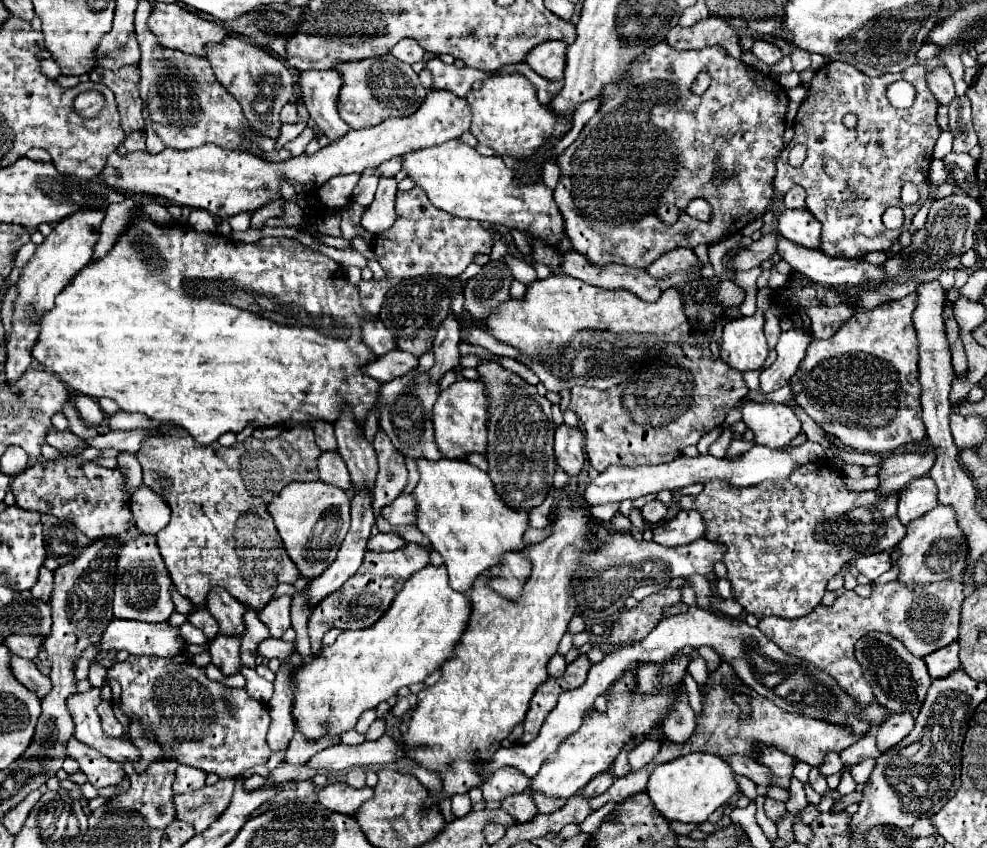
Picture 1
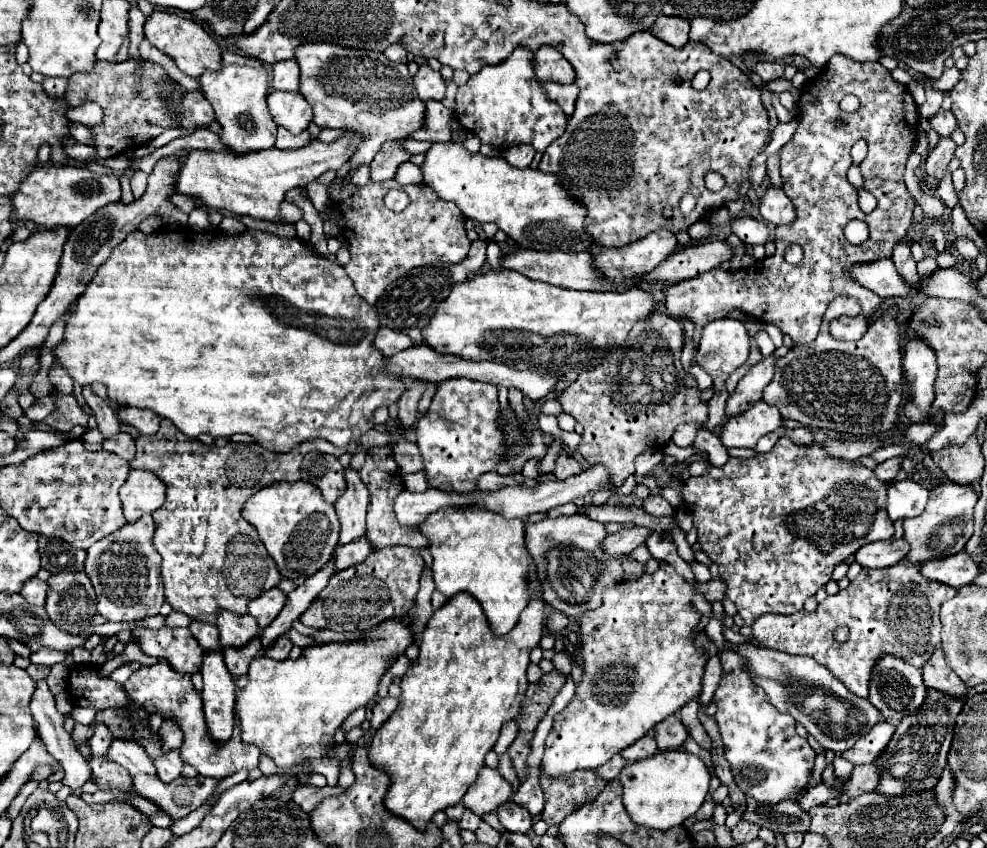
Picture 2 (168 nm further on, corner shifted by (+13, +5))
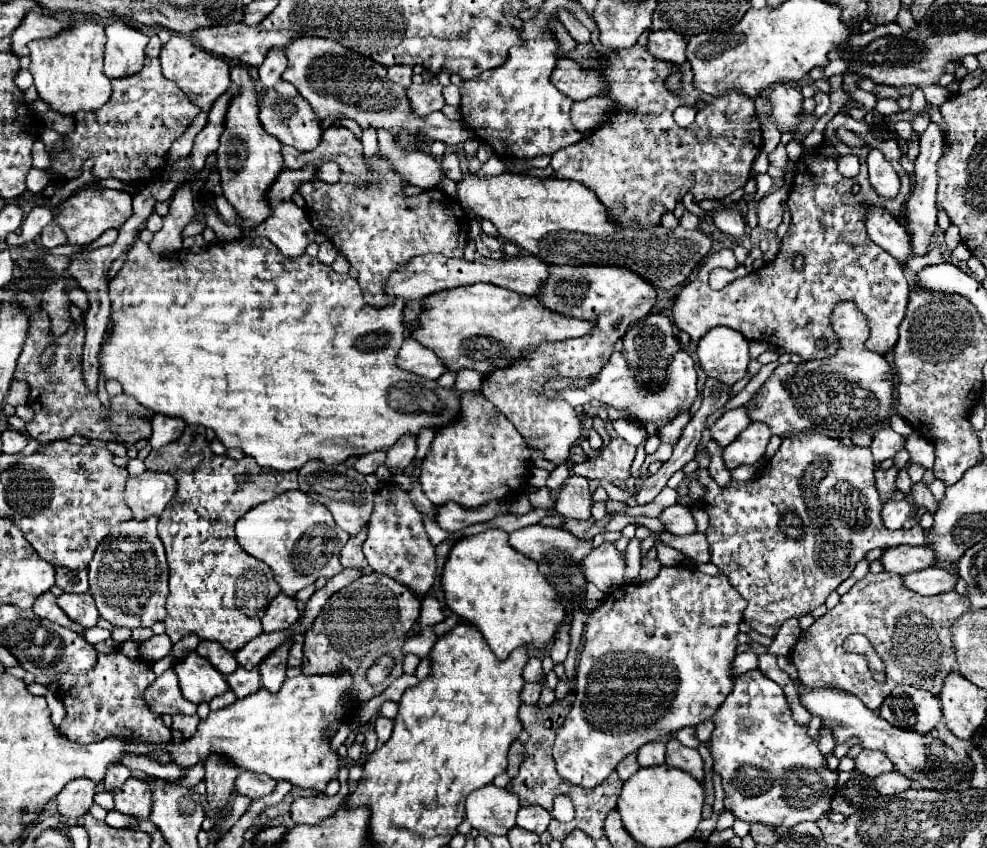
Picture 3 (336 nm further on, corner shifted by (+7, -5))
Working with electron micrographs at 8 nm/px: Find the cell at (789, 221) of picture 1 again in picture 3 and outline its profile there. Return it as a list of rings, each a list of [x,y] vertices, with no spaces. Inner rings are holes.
[[[784,183],[780,189],[776,189],[774,193],[764,195],[758,201],[758,225],[766,231],[776,231],[778,225],[784,219],[784,207],[782,201],[788,195],[788,185]]]

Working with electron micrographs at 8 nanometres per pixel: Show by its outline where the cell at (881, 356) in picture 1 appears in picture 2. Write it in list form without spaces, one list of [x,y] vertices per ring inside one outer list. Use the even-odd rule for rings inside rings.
[[[836,297],[822,321],[820,335],[810,345],[796,345],[788,355],[776,359],[774,379],[764,387],[762,401],[780,409],[784,419],[794,419],[804,427],[832,429],[842,435],[880,435],[892,429],[898,421],[898,411],[904,401],[900,365],[900,325],[896,323],[896,305],[886,305],[880,319],[872,321],[868,333],[856,341],[836,341],[828,327],[836,315],[856,317],[860,303],[852,297]],[[844,395],[862,397],[860,401],[848,401],[840,405]]]

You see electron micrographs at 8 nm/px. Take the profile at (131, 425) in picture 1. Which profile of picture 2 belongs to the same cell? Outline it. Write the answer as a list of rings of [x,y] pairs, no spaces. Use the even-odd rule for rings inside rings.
[[[126,407],[126,409],[118,409],[120,411],[120,417],[126,419],[132,427],[136,427],[142,435],[154,435],[158,429],[160,429],[160,417],[156,417],[156,413],[152,411],[144,411],[144,409],[132,409],[132,407]]]

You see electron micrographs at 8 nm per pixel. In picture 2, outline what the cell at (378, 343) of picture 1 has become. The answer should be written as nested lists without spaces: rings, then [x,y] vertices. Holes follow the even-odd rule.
[[[382,327],[376,333],[376,349],[380,349],[386,357],[392,357],[410,347],[414,347],[412,339],[408,339],[404,333],[396,333],[388,327]]]

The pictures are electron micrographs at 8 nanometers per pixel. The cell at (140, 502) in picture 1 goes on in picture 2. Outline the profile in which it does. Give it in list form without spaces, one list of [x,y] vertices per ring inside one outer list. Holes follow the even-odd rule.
[[[132,469],[126,483],[120,487],[120,501],[126,521],[136,521],[144,513],[154,513],[166,501],[166,485],[150,471]]]

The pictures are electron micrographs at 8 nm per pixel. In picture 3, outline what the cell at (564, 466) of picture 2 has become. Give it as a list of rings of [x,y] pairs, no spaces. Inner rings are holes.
[[[570,475],[562,485],[562,491],[556,499],[556,509],[560,515],[570,519],[588,519],[590,517],[590,481],[586,477]]]

